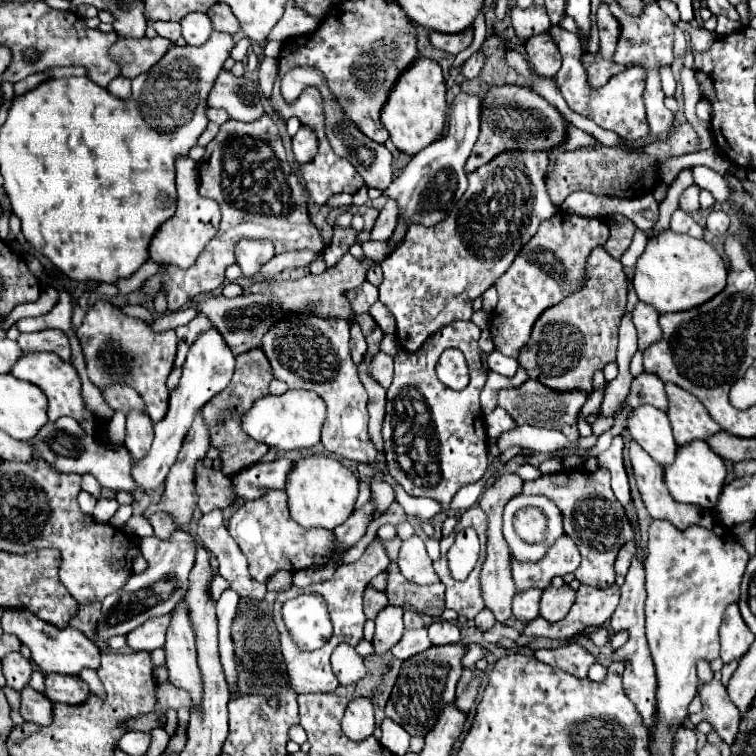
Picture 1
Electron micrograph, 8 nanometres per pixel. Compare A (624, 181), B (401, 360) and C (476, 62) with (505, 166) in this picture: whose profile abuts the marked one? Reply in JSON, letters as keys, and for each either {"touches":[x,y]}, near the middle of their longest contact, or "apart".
{"A":{"touches":[548,194]},"B":{"touches":[433,333]},"C":"apart"}

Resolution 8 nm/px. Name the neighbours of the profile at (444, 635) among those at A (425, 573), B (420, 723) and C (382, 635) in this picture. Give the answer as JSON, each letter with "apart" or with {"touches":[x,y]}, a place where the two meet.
{"A":"apart","B":{"touches":[446,644]},"C":"apart"}

